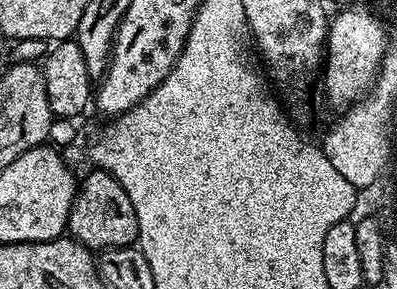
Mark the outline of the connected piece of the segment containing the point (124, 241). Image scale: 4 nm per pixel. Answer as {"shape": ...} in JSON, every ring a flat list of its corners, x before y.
{"shape":[[90,170,86,177,81,177,78,193,72,202,68,232,73,239,91,250,128,248,137,241,138,223,136,210,132,210,132,198,124,194,124,186,116,182,111,172]]}

